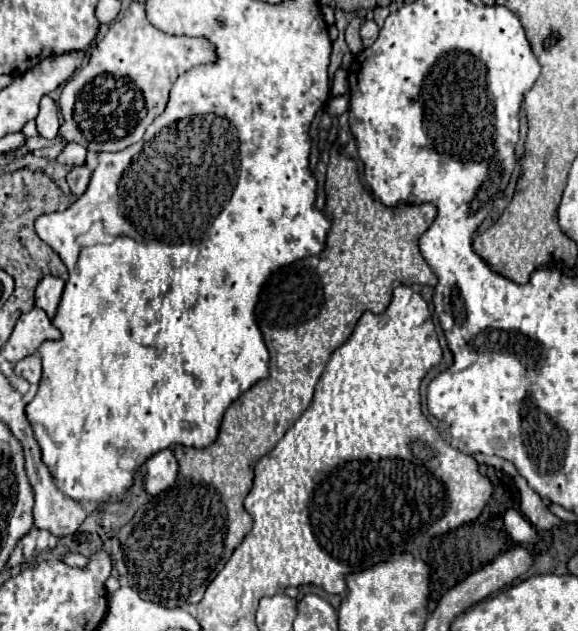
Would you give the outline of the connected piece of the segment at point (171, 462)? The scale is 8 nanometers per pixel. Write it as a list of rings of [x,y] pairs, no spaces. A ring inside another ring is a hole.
[[[161,450],[159,454],[155,454],[153,458],[147,460],[145,464],[147,468],[147,476],[145,476],[145,488],[149,494],[159,494],[163,490],[167,490],[175,478],[177,478],[177,458],[173,456],[173,450]]]

